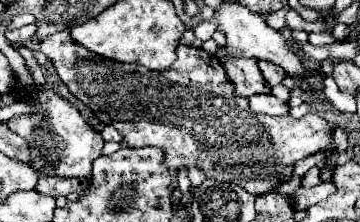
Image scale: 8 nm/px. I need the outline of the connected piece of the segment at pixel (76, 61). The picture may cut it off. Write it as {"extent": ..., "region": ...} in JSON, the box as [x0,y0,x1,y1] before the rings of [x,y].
{"extent":[38,29,336,195],"region":[[[68,29],[46,37],[38,45],[38,49],[52,59],[56,73],[70,89],[70,93],[76,99],[80,99],[86,107],[90,107],[102,123],[112,125],[124,137],[128,147],[150,145],[164,149],[166,167],[170,171],[182,167],[198,167],[200,171],[204,171],[208,179],[228,183],[232,181],[236,185],[242,185],[242,189],[246,189],[252,195],[264,195],[270,189],[274,191],[282,181],[286,181],[292,175],[294,165],[298,161],[320,151],[328,151],[328,157],[336,153],[332,147],[332,125],[316,113],[304,115],[302,119],[294,119],[290,115],[270,117],[262,113],[252,113],[248,101],[234,95],[234,89],[226,77],[222,63],[218,63],[218,57],[206,53],[204,49],[178,45],[178,59],[166,71],[150,71],[142,65],[118,63],[98,57],[82,45],[78,45]]]}

